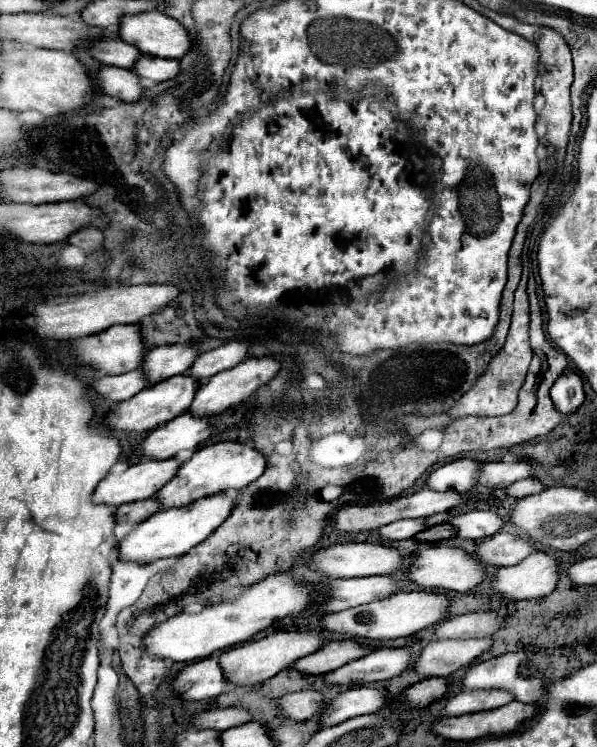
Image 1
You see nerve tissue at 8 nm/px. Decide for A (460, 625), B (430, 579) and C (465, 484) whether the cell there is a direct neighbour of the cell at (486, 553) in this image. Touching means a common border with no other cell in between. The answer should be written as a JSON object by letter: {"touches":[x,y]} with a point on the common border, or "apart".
{"A":"apart","B":{"touches":[480,559]},"C":"apart"}

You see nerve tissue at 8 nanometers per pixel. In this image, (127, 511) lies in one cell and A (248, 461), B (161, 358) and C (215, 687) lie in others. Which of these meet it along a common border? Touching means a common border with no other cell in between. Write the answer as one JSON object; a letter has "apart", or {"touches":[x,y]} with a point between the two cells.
{"A":{"touches":[160,500]},"B":"apart","C":"apart"}

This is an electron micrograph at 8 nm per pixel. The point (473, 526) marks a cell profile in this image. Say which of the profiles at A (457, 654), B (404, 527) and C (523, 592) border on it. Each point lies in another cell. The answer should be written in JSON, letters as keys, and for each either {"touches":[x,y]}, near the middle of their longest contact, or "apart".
{"A":"apart","B":"apart","C":"apart"}

